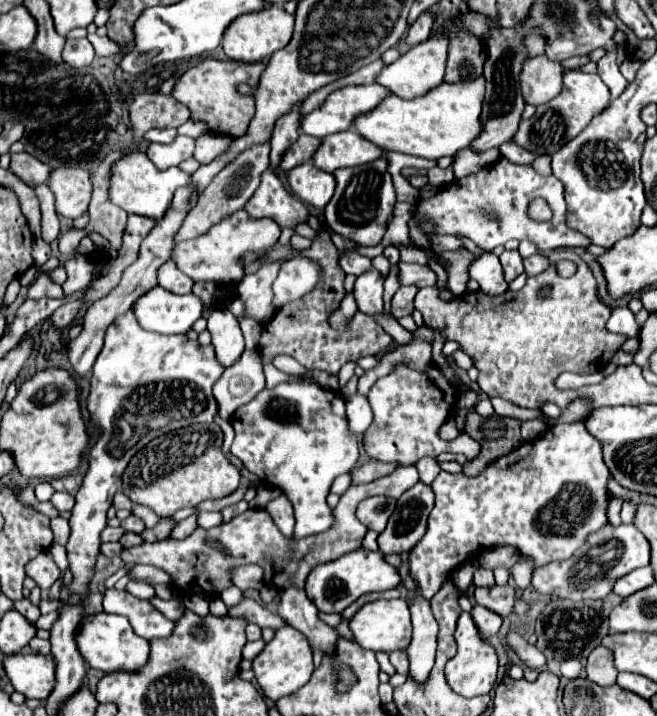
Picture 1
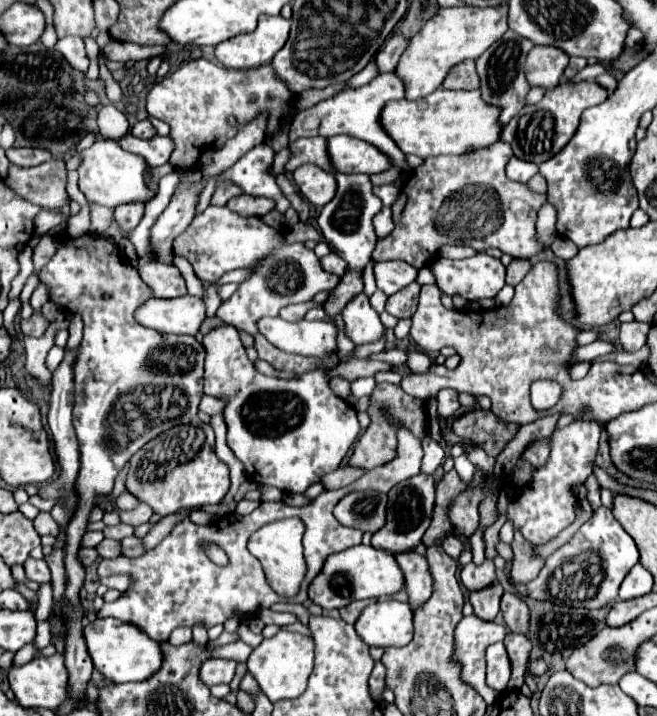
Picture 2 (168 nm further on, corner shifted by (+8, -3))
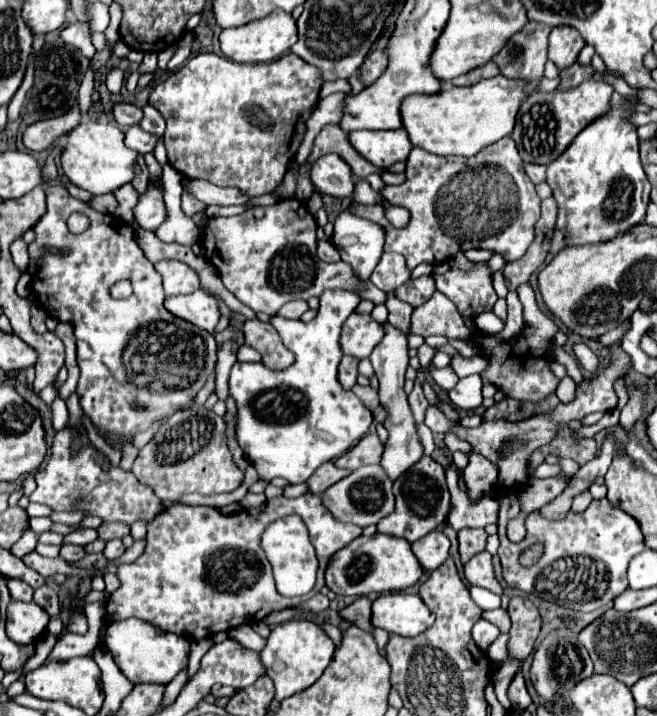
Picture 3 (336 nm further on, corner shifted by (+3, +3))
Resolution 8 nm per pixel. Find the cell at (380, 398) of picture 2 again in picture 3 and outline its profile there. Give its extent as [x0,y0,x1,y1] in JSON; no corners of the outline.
[333,438,383,470]

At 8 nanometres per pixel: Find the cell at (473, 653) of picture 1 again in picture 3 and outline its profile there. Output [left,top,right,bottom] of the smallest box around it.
[483,608,511,634]

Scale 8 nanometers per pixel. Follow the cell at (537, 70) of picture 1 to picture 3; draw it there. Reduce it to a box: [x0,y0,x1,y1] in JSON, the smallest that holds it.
[549,26,585,70]

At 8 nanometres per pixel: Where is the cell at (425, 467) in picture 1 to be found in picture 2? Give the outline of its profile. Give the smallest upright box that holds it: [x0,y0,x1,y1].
[420,438,444,474]

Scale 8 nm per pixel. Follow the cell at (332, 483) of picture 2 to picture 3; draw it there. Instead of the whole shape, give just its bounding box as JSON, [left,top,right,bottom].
[307,462,349,494]

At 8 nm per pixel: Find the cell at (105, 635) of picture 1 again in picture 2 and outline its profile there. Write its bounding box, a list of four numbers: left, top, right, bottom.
[82,618,162,682]

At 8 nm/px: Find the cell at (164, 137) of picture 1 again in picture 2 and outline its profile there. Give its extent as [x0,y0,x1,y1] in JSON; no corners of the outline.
[132,120,156,140]

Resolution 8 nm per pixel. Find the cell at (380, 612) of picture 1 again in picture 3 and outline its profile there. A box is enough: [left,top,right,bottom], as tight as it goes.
[373,592,435,636]

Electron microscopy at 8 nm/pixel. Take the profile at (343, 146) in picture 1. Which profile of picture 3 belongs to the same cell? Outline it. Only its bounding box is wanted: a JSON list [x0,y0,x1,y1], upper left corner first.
[349,128,413,168]

